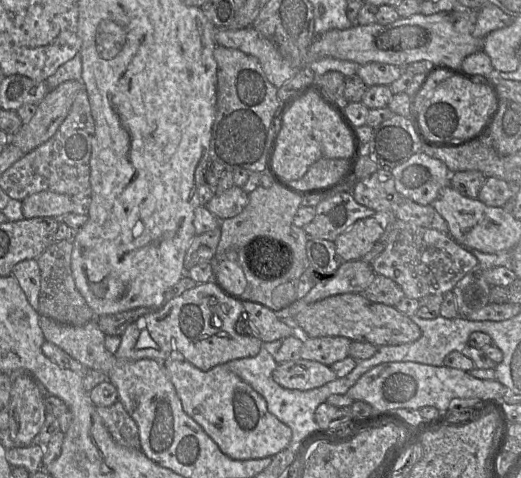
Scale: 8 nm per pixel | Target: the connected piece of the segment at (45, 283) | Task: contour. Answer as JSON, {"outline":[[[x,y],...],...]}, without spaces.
{"outline":[[[72,240],[53,242],[36,260],[40,269],[40,291],[38,310],[40,316],[48,317],[58,323],[82,326],[95,319],[93,310],[78,291],[72,275]]]}

